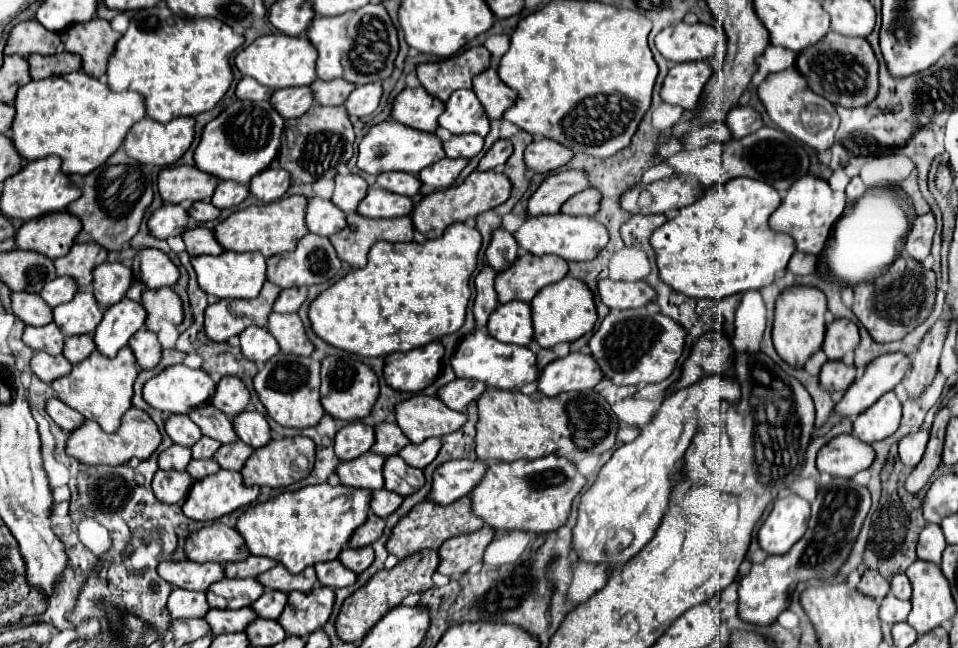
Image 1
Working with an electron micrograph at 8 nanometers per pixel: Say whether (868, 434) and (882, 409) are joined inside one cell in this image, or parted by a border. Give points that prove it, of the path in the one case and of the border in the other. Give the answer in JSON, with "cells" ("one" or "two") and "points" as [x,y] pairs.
{"cells":"one","points":[[876,422]]}

